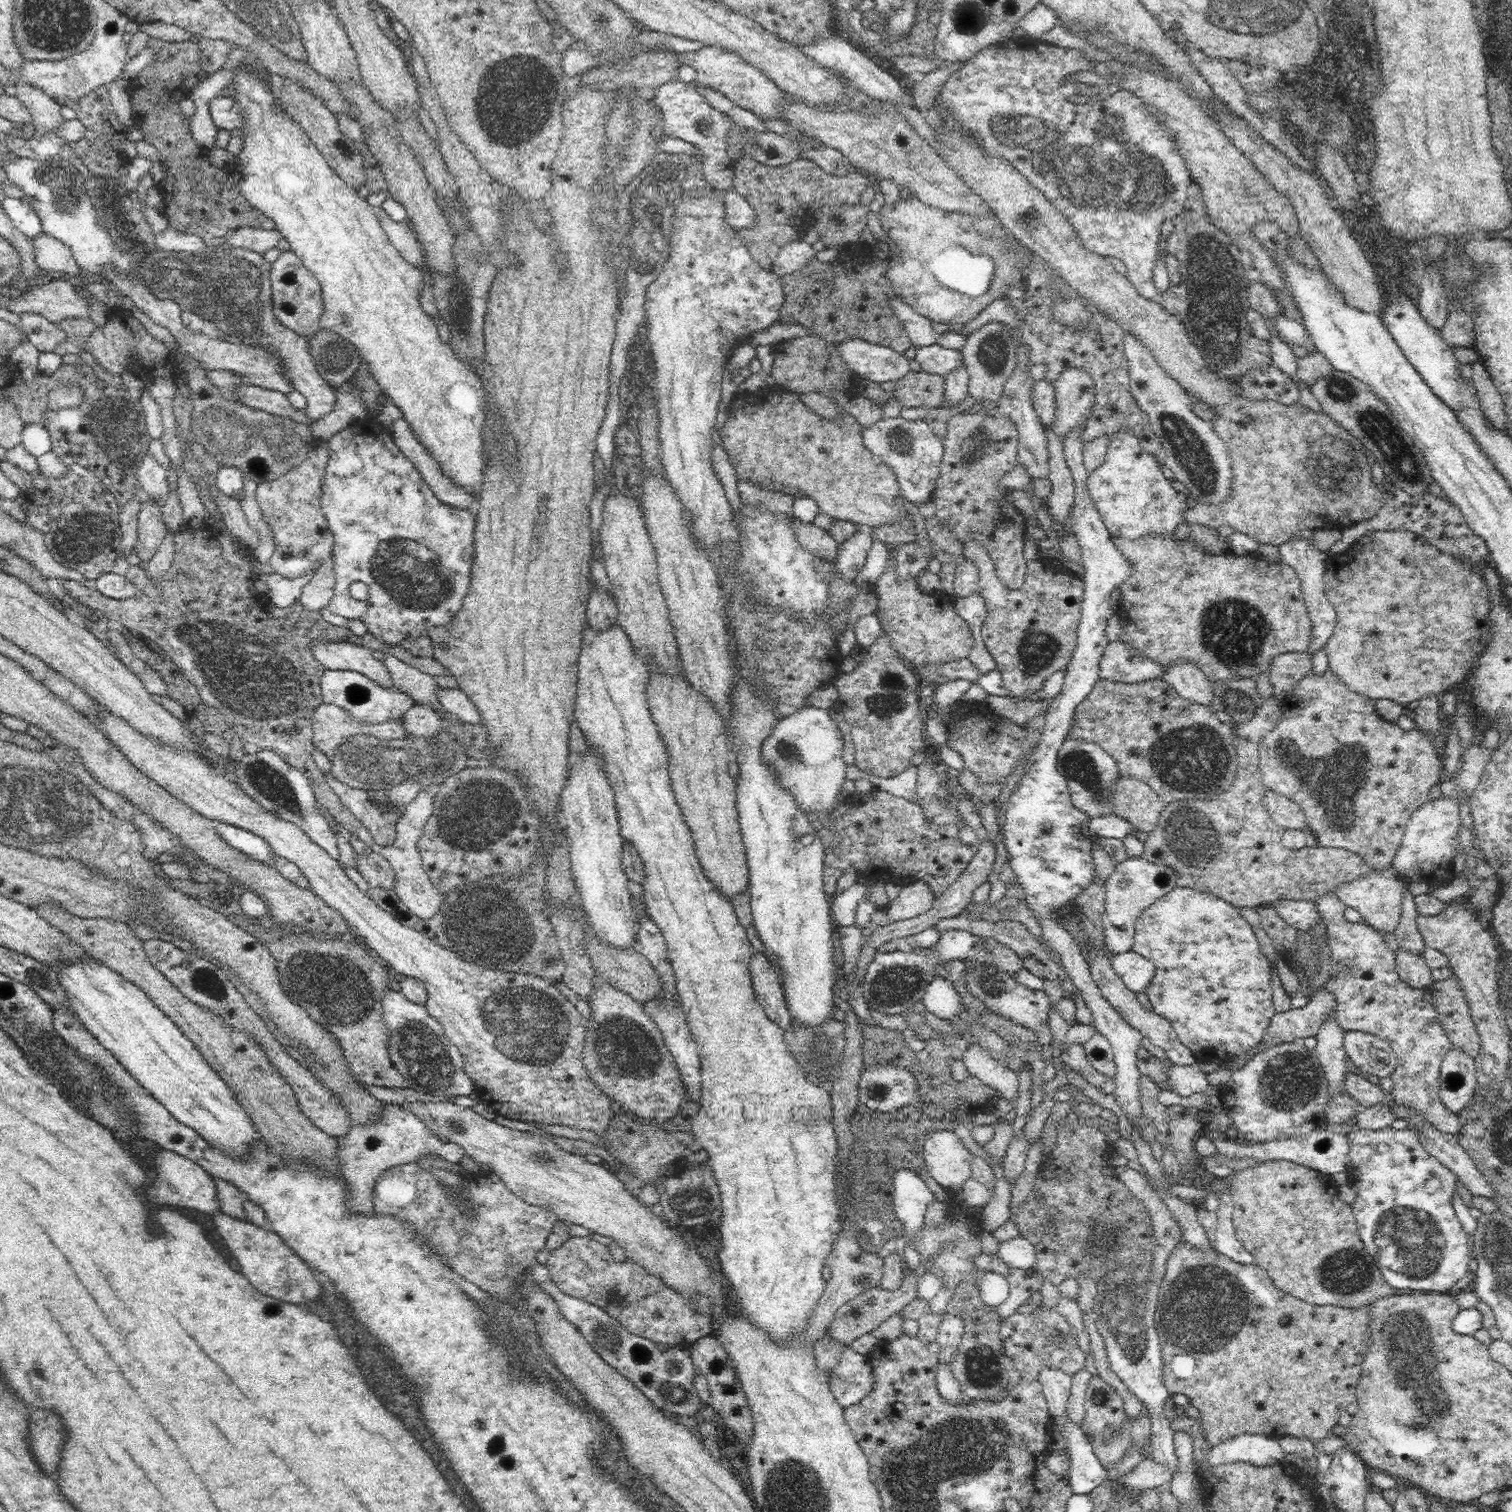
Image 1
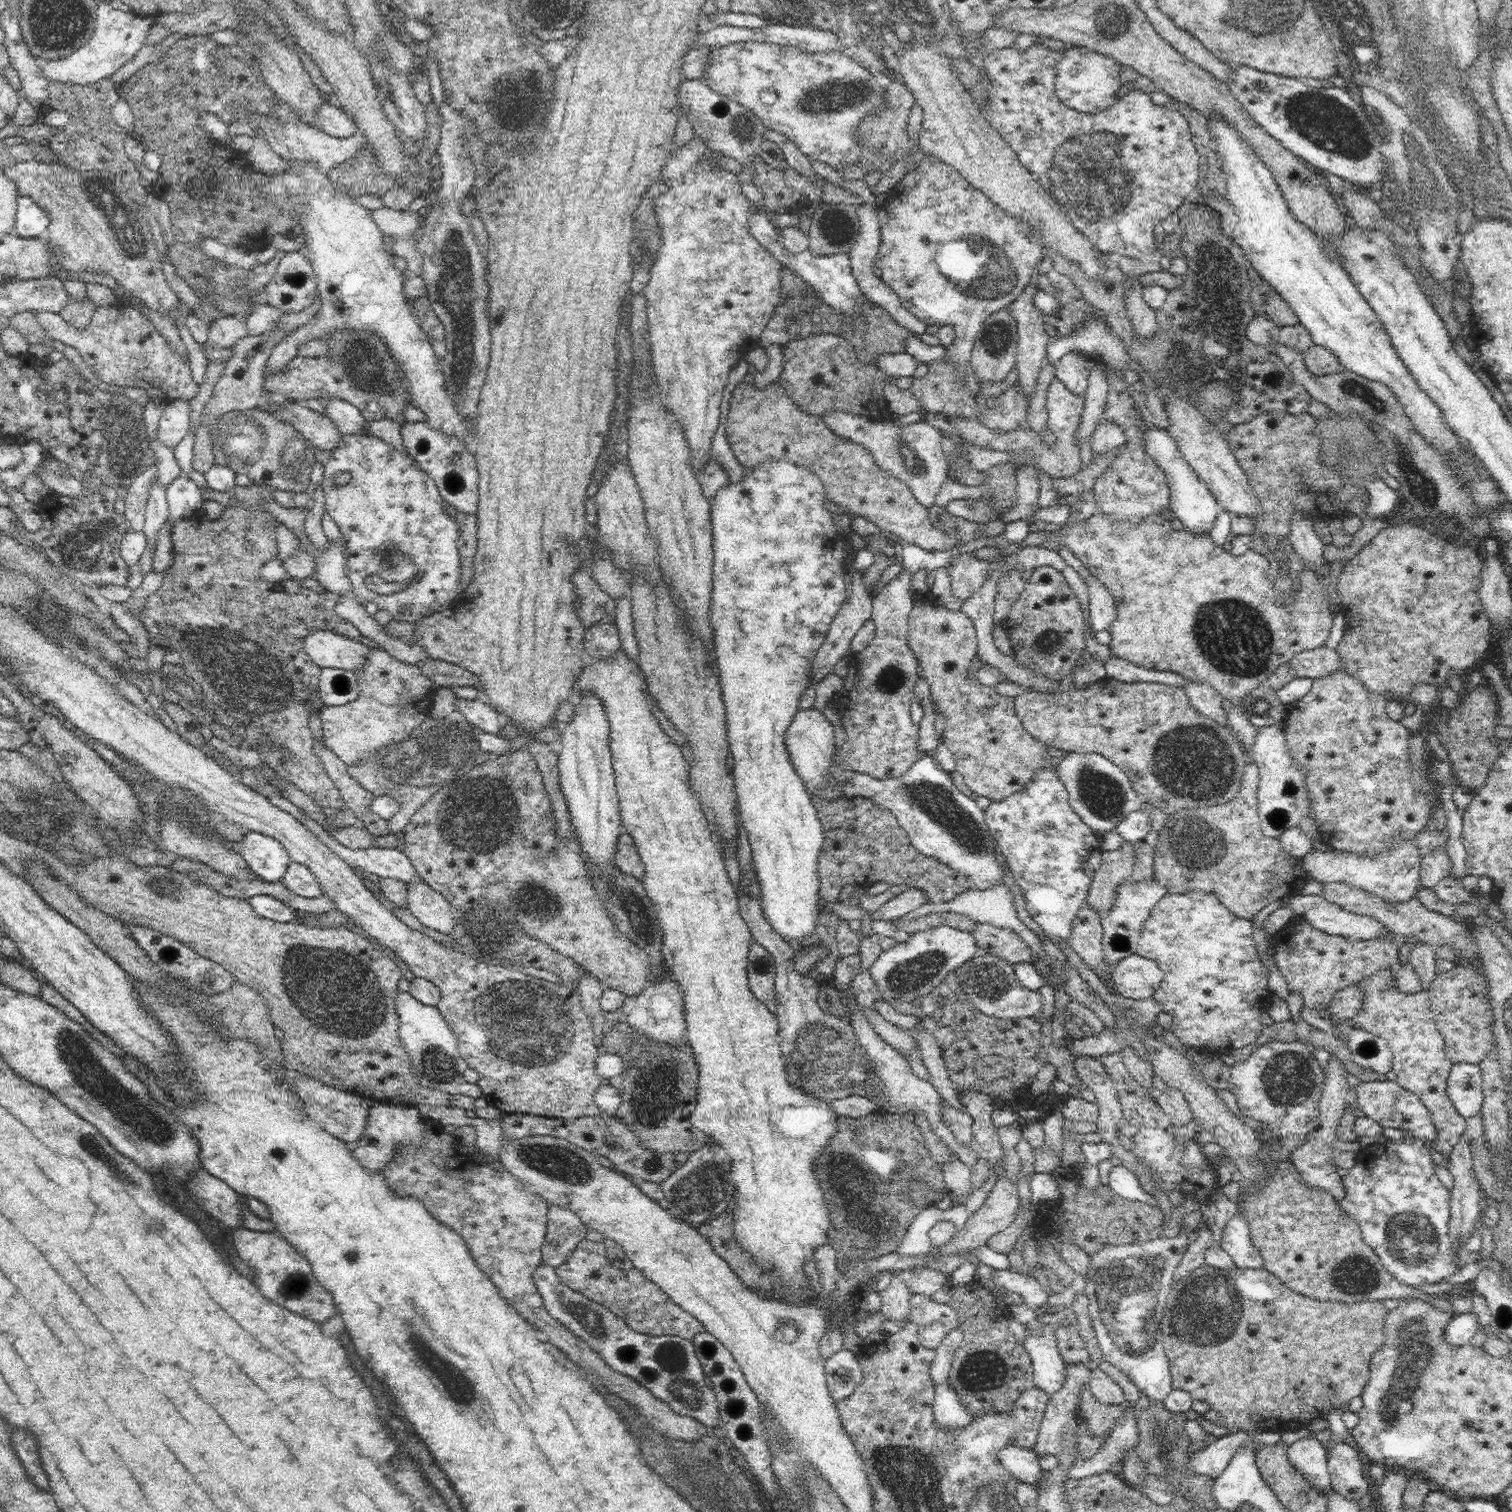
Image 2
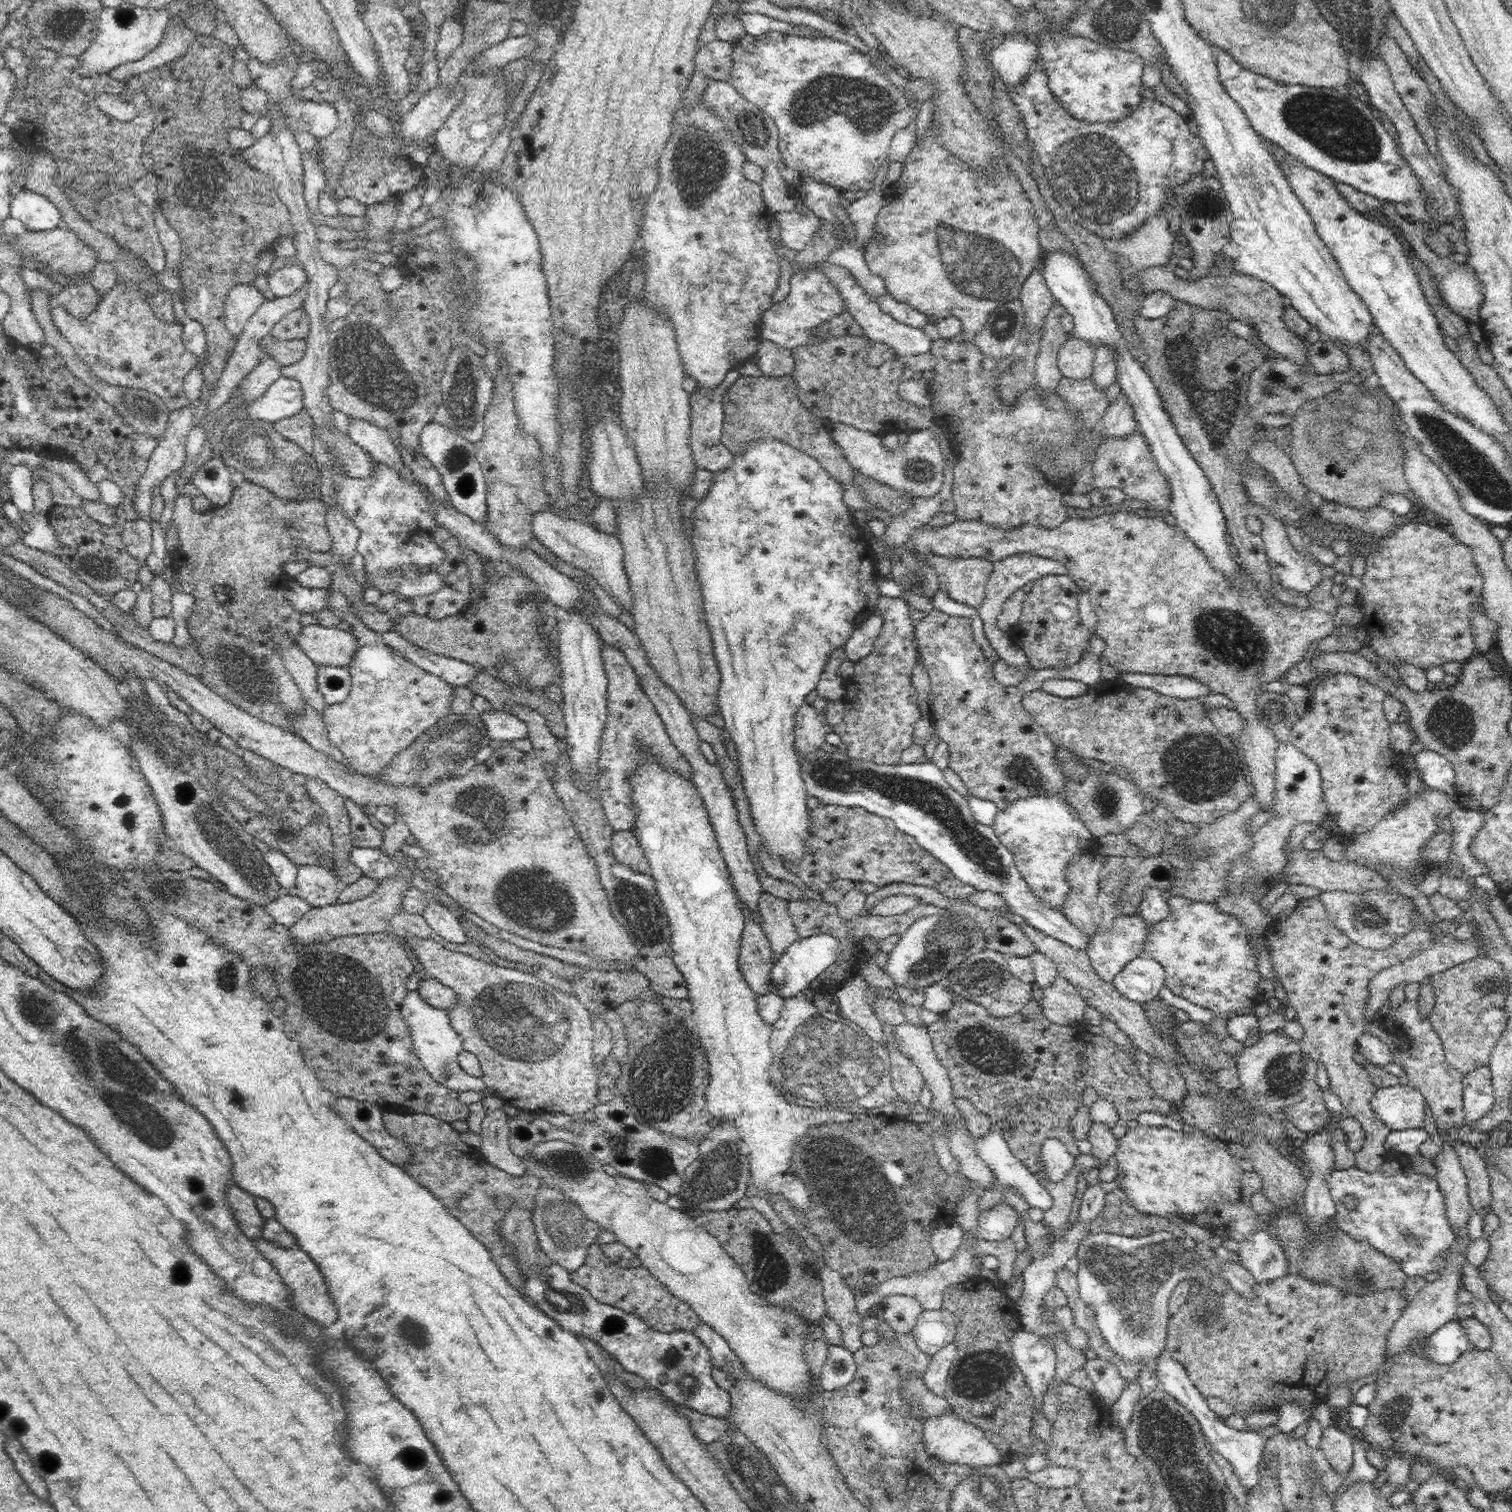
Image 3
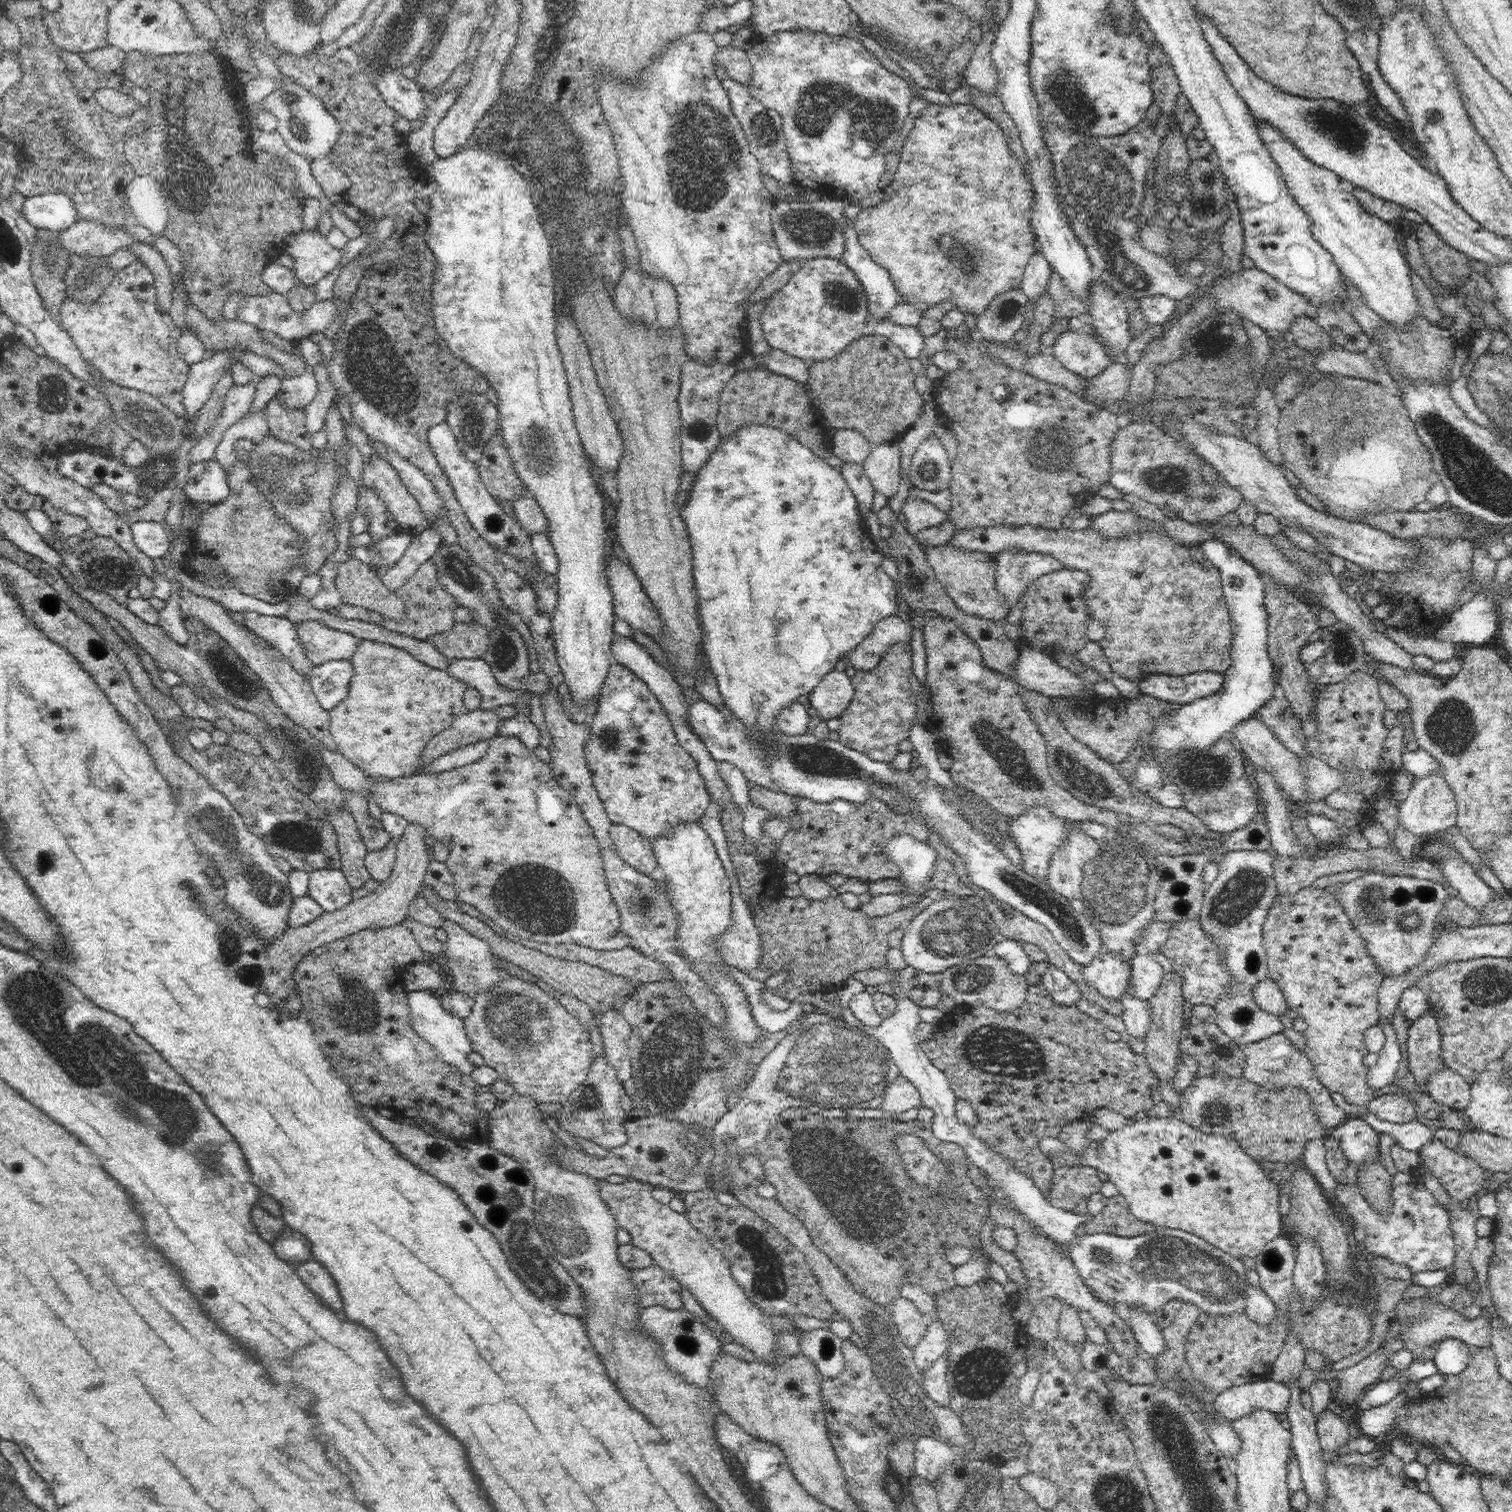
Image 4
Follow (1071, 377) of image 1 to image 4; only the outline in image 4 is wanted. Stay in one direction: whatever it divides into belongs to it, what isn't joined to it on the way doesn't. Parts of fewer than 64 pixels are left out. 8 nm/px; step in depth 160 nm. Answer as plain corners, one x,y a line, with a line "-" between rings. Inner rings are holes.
1087,329
1060,333
1050,350
1074,374
1090,378
1100,374
1112,360
1101,339

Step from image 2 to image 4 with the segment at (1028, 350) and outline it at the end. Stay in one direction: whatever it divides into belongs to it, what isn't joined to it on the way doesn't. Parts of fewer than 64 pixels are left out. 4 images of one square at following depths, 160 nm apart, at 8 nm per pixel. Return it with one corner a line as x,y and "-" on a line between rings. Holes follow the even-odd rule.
1040,250
1032,254
1021,281
1021,291
1027,296
1029,306
1042,294
1046,294
1051,280
1051,266

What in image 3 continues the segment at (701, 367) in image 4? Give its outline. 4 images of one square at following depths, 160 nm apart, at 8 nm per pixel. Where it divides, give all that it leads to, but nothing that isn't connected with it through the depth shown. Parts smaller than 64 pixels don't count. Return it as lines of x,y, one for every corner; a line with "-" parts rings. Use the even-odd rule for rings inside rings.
732,369
726,374
720,385
711,388
699,386
696,391
690,394
690,447
692,456
697,464
697,469
710,470
716,474
731,468
735,462
734,455
721,441
721,432
724,420
724,407
722,407
722,396
738,380
737,369

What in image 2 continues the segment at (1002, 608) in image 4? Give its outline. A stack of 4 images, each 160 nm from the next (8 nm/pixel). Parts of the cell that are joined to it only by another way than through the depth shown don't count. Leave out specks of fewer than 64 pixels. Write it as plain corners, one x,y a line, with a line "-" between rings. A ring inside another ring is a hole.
960,554
946,564
951,582
951,591
962,601
970,598
986,580
988,560
974,558
972,554

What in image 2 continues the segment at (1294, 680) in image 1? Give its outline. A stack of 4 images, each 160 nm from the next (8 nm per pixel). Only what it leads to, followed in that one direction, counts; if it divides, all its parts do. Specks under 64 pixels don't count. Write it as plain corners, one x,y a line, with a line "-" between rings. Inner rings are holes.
1326,645
1300,651
1289,662
1294,677
1317,679
1342,669
1338,651

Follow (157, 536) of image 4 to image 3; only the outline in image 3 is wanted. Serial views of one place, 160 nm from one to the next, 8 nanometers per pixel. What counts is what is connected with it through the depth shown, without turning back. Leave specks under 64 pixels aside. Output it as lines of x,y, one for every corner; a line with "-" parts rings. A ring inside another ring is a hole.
143,518
126,520
121,523
121,538
126,551
136,560
146,560
152,551
152,525

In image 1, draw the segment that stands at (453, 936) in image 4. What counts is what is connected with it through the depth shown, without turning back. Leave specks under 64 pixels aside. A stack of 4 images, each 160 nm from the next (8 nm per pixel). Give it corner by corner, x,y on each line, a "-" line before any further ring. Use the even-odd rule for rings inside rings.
430,785
425,789
421,789
416,798
406,805
406,810
398,824
396,824
396,838
392,844
388,844
378,850
393,868
395,877
393,882
393,892
396,893
400,900
416,914
416,916
428,920
432,918
440,910
444,895
440,895
436,891
436,886
432,884
428,873
422,868
420,853
418,852
418,838
422,836
422,830
426,826
426,822
432,816
434,808
434,796
438,792
436,785

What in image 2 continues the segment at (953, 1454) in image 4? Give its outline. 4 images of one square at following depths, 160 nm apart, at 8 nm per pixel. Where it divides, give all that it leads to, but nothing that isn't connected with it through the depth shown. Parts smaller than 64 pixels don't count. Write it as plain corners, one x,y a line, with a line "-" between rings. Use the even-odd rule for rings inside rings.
944,1381
935,1387
933,1400
934,1419
937,1428
966,1428
973,1421
968,1411
962,1406
956,1392
950,1388
949,1381
-
1011,1445
999,1453
999,1460
1008,1474
1012,1474
1024,1483
1035,1481
1035,1453
1032,1448
1020,1448

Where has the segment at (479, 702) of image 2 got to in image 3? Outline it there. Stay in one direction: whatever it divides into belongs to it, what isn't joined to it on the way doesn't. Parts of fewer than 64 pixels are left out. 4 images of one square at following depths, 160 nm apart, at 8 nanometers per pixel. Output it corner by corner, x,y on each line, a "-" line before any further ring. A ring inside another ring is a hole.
490,710
483,712
481,719
487,728
488,740
498,742
514,742
528,736
526,722
520,720
512,712

